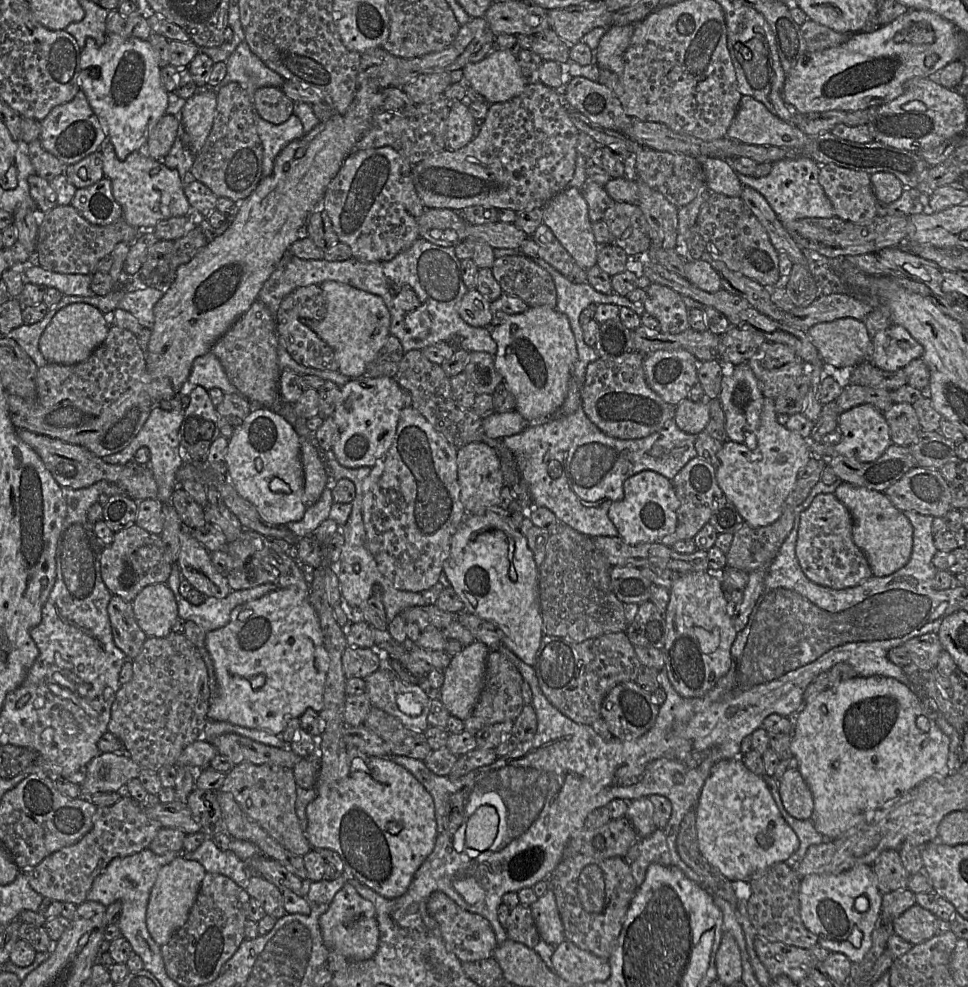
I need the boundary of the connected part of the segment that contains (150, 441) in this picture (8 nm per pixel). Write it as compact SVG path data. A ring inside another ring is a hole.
M160 404L154 405L149 417L143 425L140 432L132 442L122 451L111 454L103 458L106 463L113 465L125 465L133 462L136 451L141 447L148 448L150 452L148 466L156 480L158 486L158 496L162 503L167 504L178 483L176 481L176 472L185 464L186 457L180 447L179 428L183 420L183 411L178 409L163 410Z

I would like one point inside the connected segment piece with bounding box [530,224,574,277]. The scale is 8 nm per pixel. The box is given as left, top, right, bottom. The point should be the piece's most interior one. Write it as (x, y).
(551, 250)

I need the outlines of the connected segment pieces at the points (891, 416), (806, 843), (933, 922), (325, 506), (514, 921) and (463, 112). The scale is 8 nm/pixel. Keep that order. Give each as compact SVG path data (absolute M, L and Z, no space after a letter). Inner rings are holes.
M893 403L883 412L891 440L900 446L910 446L922 431L915 409L908 403Z
M775 786L775 788L772 788L771 795L782 817L794 830L799 838L799 848L790 859L792 859L794 863L796 861L800 862L811 845L821 844L827 839L816 830L811 819L796 819L786 811L779 793L779 786Z
M918 903L890 922L893 932L916 945L938 934L938 918Z
M326 464L325 468L329 477L329 487L326 486L317 502L307 508L303 518L300 521L285 525L298 537L311 534L324 520L328 519L330 516L330 510L335 501L331 494L333 483L330 481L330 470L327 468Z
M521 903L510 910L504 929L508 939L532 949L541 940L530 907Z
M452 101L446 120L446 143L451 150L466 146L479 132L479 122L472 116L466 101Z

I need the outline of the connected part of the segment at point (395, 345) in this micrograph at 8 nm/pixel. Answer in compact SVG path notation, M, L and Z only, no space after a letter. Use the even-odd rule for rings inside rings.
M389 335L384 346L368 364L364 373L355 379L368 379L382 376L395 378L404 354L405 351L401 342L395 336Z

